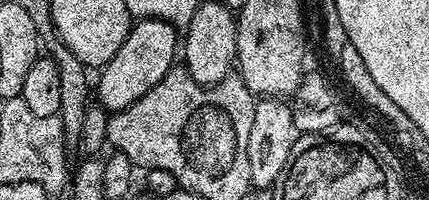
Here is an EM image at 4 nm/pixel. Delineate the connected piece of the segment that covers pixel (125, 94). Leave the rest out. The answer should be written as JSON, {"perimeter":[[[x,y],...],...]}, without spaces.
{"perimeter":[[[137,19],[130,26],[123,45],[119,45],[119,53],[115,53],[115,57],[111,57],[111,61],[107,61],[107,65],[100,68],[98,75],[101,76],[98,79],[96,76],[96,102],[110,113],[135,105],[135,101],[139,101],[143,93],[159,85],[159,81],[163,81],[166,73],[173,70],[175,66],[173,58],[176,55],[178,58],[178,28],[162,19]]]}

